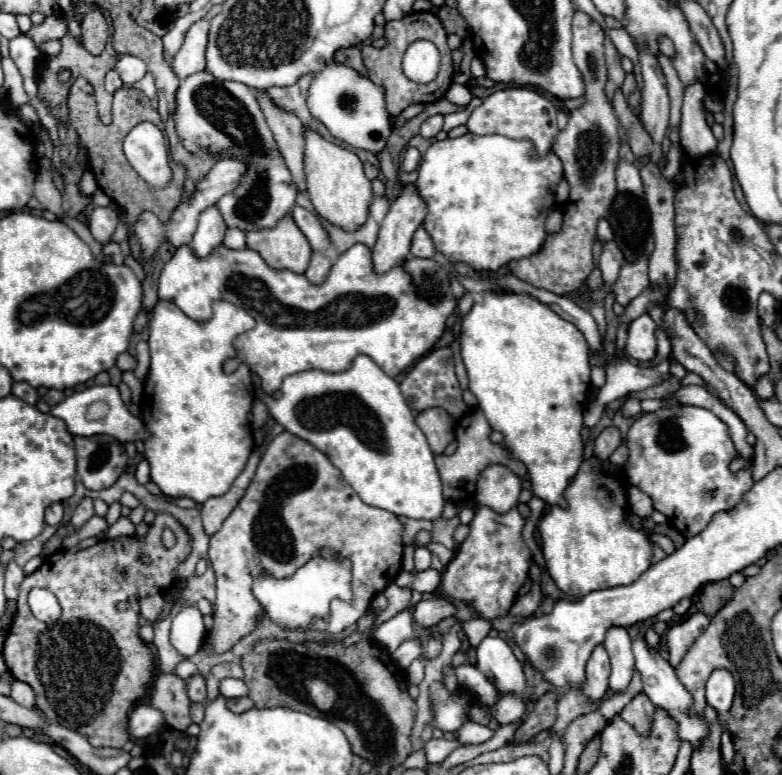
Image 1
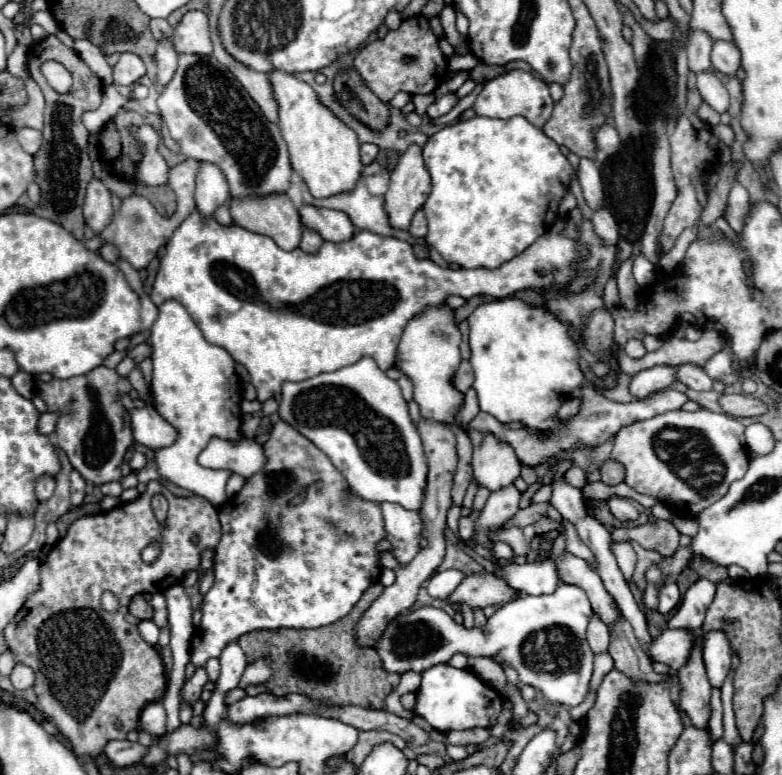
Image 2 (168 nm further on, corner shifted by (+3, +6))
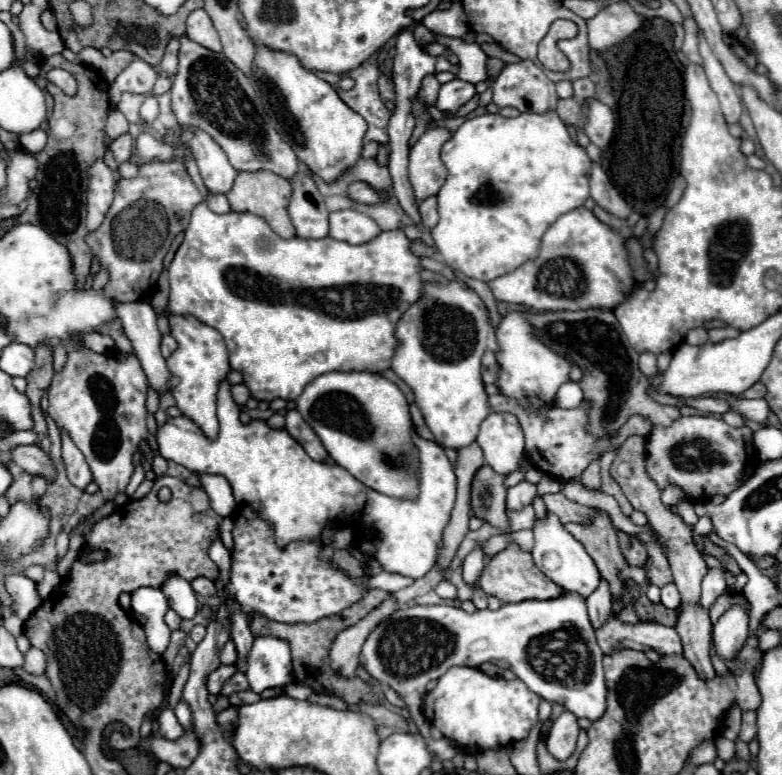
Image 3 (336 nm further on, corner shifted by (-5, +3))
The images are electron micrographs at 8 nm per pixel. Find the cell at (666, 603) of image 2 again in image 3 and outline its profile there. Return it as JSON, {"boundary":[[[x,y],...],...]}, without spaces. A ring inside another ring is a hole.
{"boundary":[[[667,584],[665,588],[661,588],[661,604],[671,610],[675,610],[681,604],[681,596],[675,584]]]}

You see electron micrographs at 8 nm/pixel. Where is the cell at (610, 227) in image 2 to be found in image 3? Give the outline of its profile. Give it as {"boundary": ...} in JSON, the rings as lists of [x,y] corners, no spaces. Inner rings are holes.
{"boundary":[[[595,164],[591,172],[591,198],[599,208],[617,218],[627,218],[631,214],[629,204],[617,194],[617,190],[611,186],[607,174],[599,164]]]}

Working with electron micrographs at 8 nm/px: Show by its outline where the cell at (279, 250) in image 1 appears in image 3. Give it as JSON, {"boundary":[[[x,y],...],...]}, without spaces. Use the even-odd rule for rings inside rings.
{"boundary":[[[239,172],[235,178],[235,186],[231,188],[231,194],[227,194],[227,200],[229,200],[233,212],[249,212],[249,214],[261,216],[273,228],[273,232],[277,232],[285,240],[295,238],[295,228],[287,214],[289,198],[291,198],[289,180],[285,180],[281,176],[273,176],[271,172],[255,172],[255,174]]]}

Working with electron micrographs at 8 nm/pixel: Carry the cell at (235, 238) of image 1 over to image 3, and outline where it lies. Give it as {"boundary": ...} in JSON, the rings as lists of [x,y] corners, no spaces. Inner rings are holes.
{"boundary":[[[207,196],[207,202],[209,202],[209,208],[217,214],[227,214],[231,210],[225,196]]]}

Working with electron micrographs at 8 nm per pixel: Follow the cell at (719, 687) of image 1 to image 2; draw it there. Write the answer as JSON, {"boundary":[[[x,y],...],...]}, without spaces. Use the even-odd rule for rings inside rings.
{"boundary":[[[713,631],[705,637],[703,643],[703,663],[709,675],[709,681],[713,687],[721,687],[729,667],[731,667],[731,655],[733,649],[729,645],[729,639],[721,631]]]}

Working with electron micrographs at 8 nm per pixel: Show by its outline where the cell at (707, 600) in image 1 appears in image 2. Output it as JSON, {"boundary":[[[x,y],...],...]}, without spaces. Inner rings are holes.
{"boundary":[[[695,557],[691,563],[689,563],[701,577],[713,581],[713,583],[721,583],[727,579],[727,567],[721,567],[717,563],[711,563],[711,561],[705,561],[701,557]]]}

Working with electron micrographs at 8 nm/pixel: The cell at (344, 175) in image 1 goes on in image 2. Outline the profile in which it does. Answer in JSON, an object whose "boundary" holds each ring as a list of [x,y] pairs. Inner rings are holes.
{"boundary":[[[273,69],[269,73],[269,83],[273,85],[273,95],[277,97],[277,127],[281,129],[281,135],[287,143],[291,167],[305,179],[311,195],[321,199],[351,191],[363,169],[363,163],[359,159],[359,141],[353,129],[319,101],[319,95],[311,85],[297,79],[295,75]]]}

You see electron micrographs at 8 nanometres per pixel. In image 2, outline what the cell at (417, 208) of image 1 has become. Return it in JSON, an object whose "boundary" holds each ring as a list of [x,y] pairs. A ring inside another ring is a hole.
{"boundary":[[[411,145],[399,159],[395,171],[391,173],[389,179],[389,191],[385,193],[385,211],[389,215],[389,223],[393,227],[399,229],[409,229],[411,225],[411,217],[415,215],[415,211],[419,207],[423,207],[427,195],[431,189],[431,177],[429,171],[425,169],[425,161],[423,161],[423,149],[421,145]]]}

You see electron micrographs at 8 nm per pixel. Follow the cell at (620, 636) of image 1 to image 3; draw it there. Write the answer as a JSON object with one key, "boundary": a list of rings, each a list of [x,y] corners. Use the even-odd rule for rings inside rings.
{"boundary":[[[547,514],[545,520],[537,520],[533,526],[533,534],[535,534],[535,548],[533,548],[533,560],[535,566],[547,576],[551,578],[557,586],[561,586],[567,592],[579,592],[581,596],[589,596],[593,590],[597,590],[599,582],[601,582],[601,574],[597,572],[597,566],[593,562],[593,558],[585,552],[585,548],[581,548],[581,544],[563,528],[563,524],[559,522],[559,518],[555,514]]]}

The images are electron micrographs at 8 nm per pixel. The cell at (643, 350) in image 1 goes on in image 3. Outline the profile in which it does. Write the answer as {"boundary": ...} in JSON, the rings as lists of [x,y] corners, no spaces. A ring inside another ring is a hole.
{"boundary":[[[651,352],[639,354],[639,368],[641,368],[641,372],[643,372],[647,378],[655,376],[655,374],[657,374],[657,360],[655,360],[655,354],[651,354]]]}

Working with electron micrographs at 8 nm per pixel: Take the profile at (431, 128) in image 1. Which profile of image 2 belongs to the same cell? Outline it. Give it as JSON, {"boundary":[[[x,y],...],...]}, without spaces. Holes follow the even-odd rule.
{"boundary":[[[447,93],[447,95],[443,95],[443,97],[437,97],[437,99],[435,99],[435,103],[431,103],[431,105],[429,105],[427,115],[429,115],[431,119],[441,117],[441,115],[449,113],[449,111],[455,107],[455,103],[457,103],[457,101],[459,101],[459,97],[457,97],[455,93]]]}

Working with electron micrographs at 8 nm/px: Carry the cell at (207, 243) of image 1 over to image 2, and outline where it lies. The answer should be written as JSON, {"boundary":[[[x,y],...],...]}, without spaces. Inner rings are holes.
{"boundary":[[[201,161],[201,169],[197,171],[197,191],[195,191],[195,203],[197,211],[205,217],[211,217],[213,211],[223,205],[229,197],[229,185],[225,181],[225,175],[217,165]]]}

